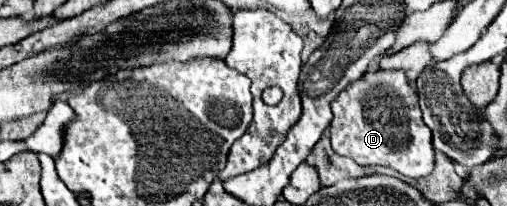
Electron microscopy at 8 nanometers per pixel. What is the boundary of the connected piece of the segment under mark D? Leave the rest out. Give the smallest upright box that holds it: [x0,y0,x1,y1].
[330,70,434,178]

